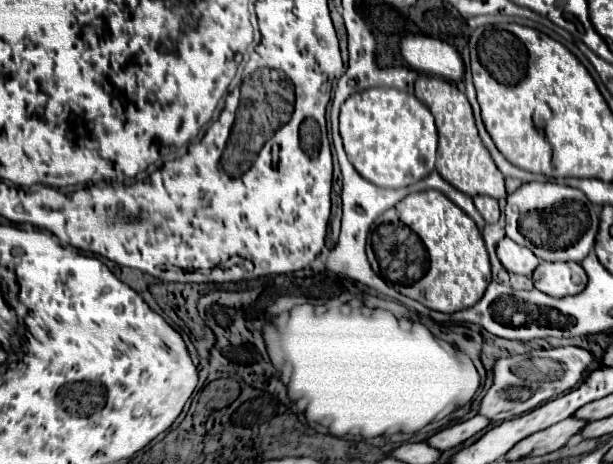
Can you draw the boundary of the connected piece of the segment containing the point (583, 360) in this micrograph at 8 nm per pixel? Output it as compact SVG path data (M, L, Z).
M564 346L564 348L552 348L552 350L532 350L520 356L506 356L498 358L494 362L494 380L488 392L484 394L478 414L486 416L492 422L510 420L516 416L522 416L540 404L572 390L580 378L586 366L592 362L592 354L576 348L576 346Z

